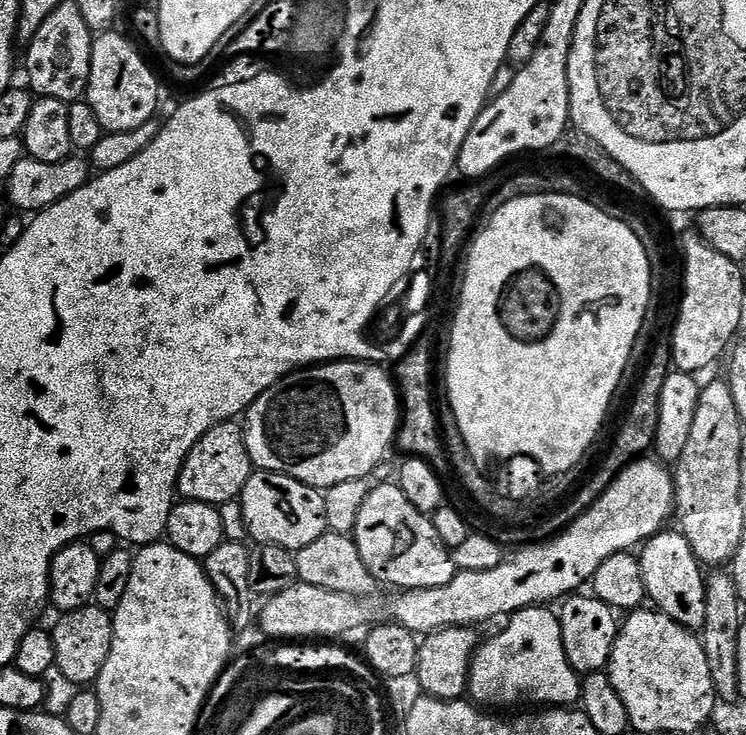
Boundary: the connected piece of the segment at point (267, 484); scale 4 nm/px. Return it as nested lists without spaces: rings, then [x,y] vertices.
[[[253,471],[252,477],[241,490],[238,501],[249,537],[256,544],[282,546],[295,554],[310,546],[310,542],[318,542],[318,538],[329,531],[325,493],[281,472]]]

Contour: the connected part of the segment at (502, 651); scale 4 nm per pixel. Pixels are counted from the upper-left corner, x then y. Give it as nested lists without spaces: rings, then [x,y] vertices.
[[[537,606],[514,612],[507,617],[508,628],[477,647],[472,657],[470,688],[476,691],[475,699],[481,705],[572,706],[579,701],[582,680],[566,658],[560,622],[552,610]]]

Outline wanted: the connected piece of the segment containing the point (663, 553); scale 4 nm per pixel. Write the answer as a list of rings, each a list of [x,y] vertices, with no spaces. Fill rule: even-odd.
[[[661,530],[647,541],[639,549],[638,559],[640,569],[642,570],[642,582],[644,583],[644,591],[649,601],[653,600],[655,607],[661,612],[665,612],[670,619],[681,625],[681,627],[689,630],[700,630],[703,626],[703,620],[706,616],[706,596],[705,575],[700,574],[702,565],[696,559],[694,550],[691,549],[689,542],[679,530]]]

